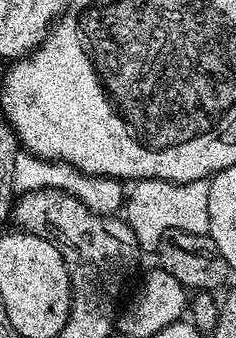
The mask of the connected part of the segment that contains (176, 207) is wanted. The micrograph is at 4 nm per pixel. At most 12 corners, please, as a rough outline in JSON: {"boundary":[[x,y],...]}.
{"boundary":[[146,178],[124,219],[139,248],[209,229],[208,179]]}

